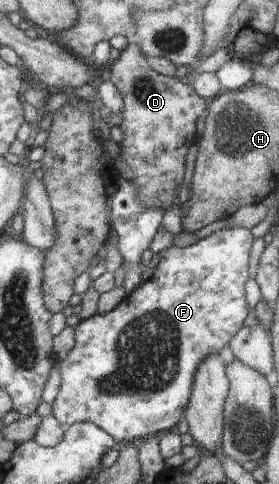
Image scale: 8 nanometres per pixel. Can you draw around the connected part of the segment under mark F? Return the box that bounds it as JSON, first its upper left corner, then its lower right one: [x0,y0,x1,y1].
[51,227,254,447]

